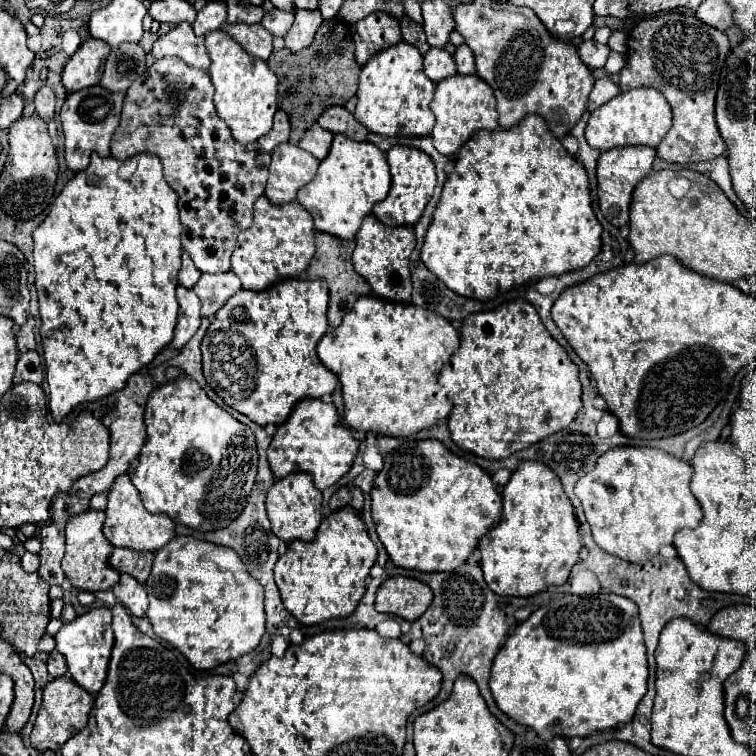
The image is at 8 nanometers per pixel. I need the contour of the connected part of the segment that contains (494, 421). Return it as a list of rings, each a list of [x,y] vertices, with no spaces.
[[[517,299],[517,301],[511,301],[511,303],[503,303],[501,307],[493,309],[493,311],[483,311],[483,313],[473,313],[469,315],[469,319],[465,319],[463,327],[461,327],[461,347],[457,351],[457,355],[453,355],[453,359],[449,359],[441,373],[439,373],[439,387],[441,387],[441,393],[447,395],[447,399],[453,403],[453,411],[449,415],[449,435],[451,439],[455,441],[455,445],[463,451],[469,451],[477,457],[483,457],[483,459],[505,459],[509,455],[513,455],[515,451],[521,451],[521,449],[527,449],[529,445],[553,435],[553,433],[559,433],[561,429],[565,429],[577,415],[577,411],[581,409],[581,383],[579,383],[579,371],[575,367],[575,363],[567,357],[565,349],[549,335],[549,331],[545,331],[545,325],[541,323],[535,307],[531,303],[527,303],[525,299]]]

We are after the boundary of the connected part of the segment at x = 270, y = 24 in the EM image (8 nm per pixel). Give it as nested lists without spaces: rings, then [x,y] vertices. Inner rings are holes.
[[[273,9],[273,11],[265,13],[261,25],[263,25],[271,35],[275,35],[275,37],[285,37],[287,31],[291,29],[291,25],[293,25],[293,17],[295,17],[295,15],[289,13],[289,11]]]

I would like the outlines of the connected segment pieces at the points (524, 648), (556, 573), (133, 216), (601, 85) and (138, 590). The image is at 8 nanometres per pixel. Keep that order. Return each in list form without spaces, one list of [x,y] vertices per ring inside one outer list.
[[[561,595],[519,623],[499,649],[489,679],[497,707],[515,723],[533,729],[541,739],[587,737],[625,725],[647,693],[647,655],[637,605],[621,595]]]
[[[521,461],[519,467],[513,471],[509,483],[503,489],[503,515],[501,523],[497,523],[487,535],[479,541],[481,551],[481,569],[489,589],[497,595],[505,597],[531,597],[549,585],[563,585],[571,573],[571,567],[579,561],[581,551],[581,537],[579,525],[575,521],[573,505],[565,495],[561,481],[545,463],[535,461]]]
[[[97,153],[91,155],[91,163],[85,171],[77,173],[59,193],[55,199],[49,215],[45,221],[33,231],[35,251],[33,251],[33,267],[35,267],[35,285],[39,293],[39,313],[41,313],[41,343],[43,343],[43,357],[45,357],[45,369],[47,369],[47,383],[49,383],[49,409],[57,423],[63,421],[65,415],[69,415],[77,405],[87,401],[97,401],[101,397],[107,397],[115,391],[121,391],[127,383],[127,379],[133,373],[139,373],[143,367],[147,367],[155,355],[165,349],[171,339],[177,325],[177,273],[181,269],[181,221],[179,221],[179,209],[177,209],[177,193],[167,185],[163,179],[163,167],[157,155],[153,153],[137,153],[127,161],[119,161],[115,157],[99,157]]]
[[[609,77],[597,79],[595,87],[593,87],[593,91],[589,93],[589,99],[587,99],[587,111],[595,111],[597,107],[611,101],[615,95],[619,95],[619,87]]]
[[[121,573],[119,583],[113,587],[113,593],[121,605],[127,607],[127,611],[135,617],[145,617],[147,613],[147,591],[137,579],[131,575]]]

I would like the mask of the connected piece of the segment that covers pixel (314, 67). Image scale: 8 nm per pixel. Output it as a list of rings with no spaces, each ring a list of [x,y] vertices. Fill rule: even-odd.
[[[341,17],[323,21],[311,47],[291,53],[289,49],[275,49],[269,57],[269,69],[279,75],[279,109],[289,115],[291,137],[289,143],[297,145],[303,133],[317,123],[321,113],[333,105],[345,105],[355,93],[361,67],[353,57],[351,29]]]

